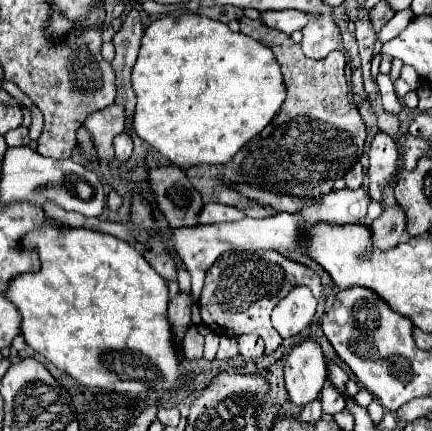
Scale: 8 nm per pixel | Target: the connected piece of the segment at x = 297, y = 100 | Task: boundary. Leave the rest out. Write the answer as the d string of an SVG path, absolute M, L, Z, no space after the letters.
M242 18L240 32L266 44L274 52L276 60L282 66L282 76L284 76L284 84L288 88L288 96L286 96L280 112L274 116L274 120L256 138L252 138L244 148L240 148L240 152L228 164L188 168L186 176L188 176L188 180L192 180L192 186L196 186L196 190L200 192L204 202L220 202L220 204L236 206L250 218L264 218L264 216L270 216L270 208L260 208L258 204L244 204L244 196L238 194L234 188L230 188L232 182L246 182L246 184L252 184L254 188L262 188L268 192L280 192L280 194L292 194L292 196L328 194L332 190L334 180L342 178L362 156L362 148L366 142L366 124L364 124L362 116L358 114L356 104L348 96L350 88L348 88L346 76L344 76L346 64L338 52L332 52L322 60L306 58L300 44L296 44L288 34L272 30L258 20Z

